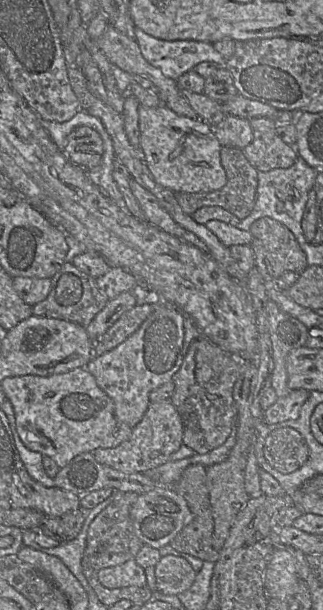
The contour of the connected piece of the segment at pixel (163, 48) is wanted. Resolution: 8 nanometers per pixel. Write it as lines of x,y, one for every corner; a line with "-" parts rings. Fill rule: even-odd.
135,26
134,39
143,57
175,81
204,61
224,66
226,60
211,43
193,40
168,41
153,37

